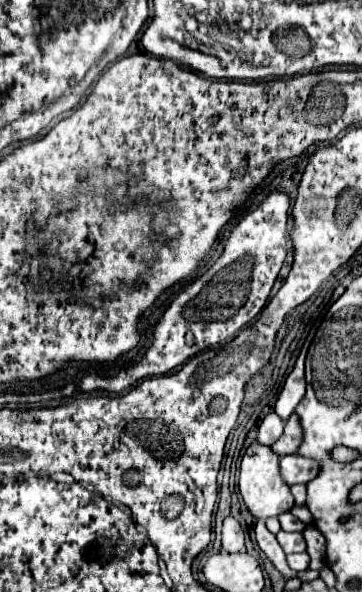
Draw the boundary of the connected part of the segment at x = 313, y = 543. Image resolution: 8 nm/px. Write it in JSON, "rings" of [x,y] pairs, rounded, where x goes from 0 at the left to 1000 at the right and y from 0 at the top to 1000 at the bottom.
{"rings":[[[848,887],[848,894],[837,897],[843,914],[848,914],[848,934],[859,941],[859,961],[887,961],[898,951],[898,907],[876,897],[876,890]]]}

